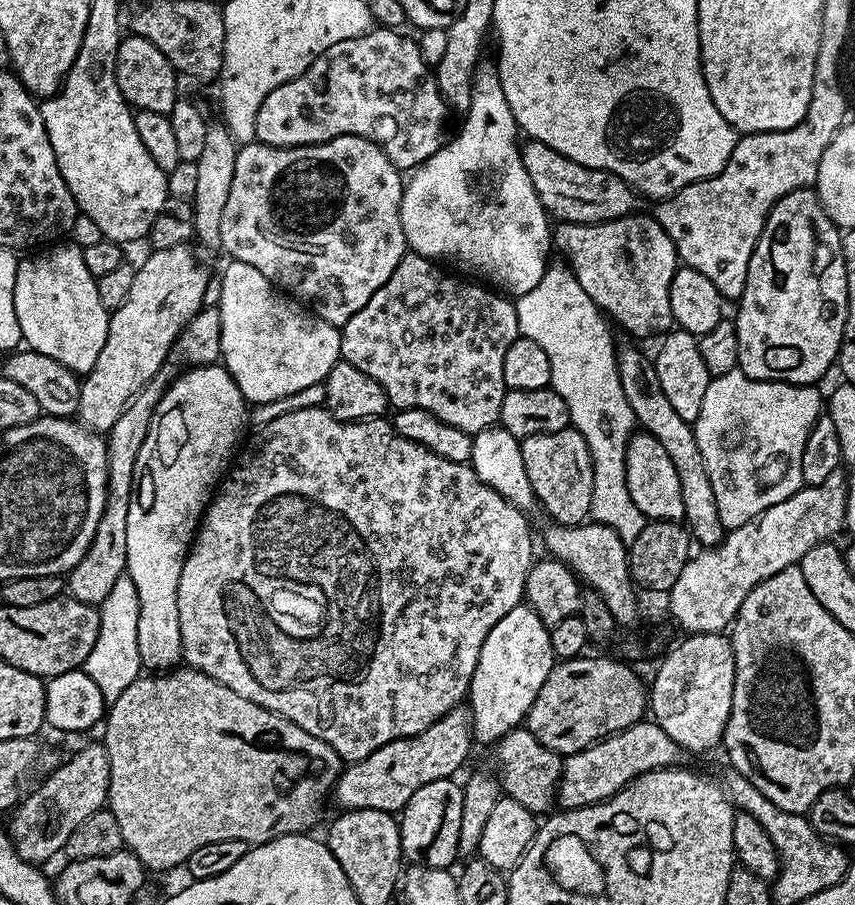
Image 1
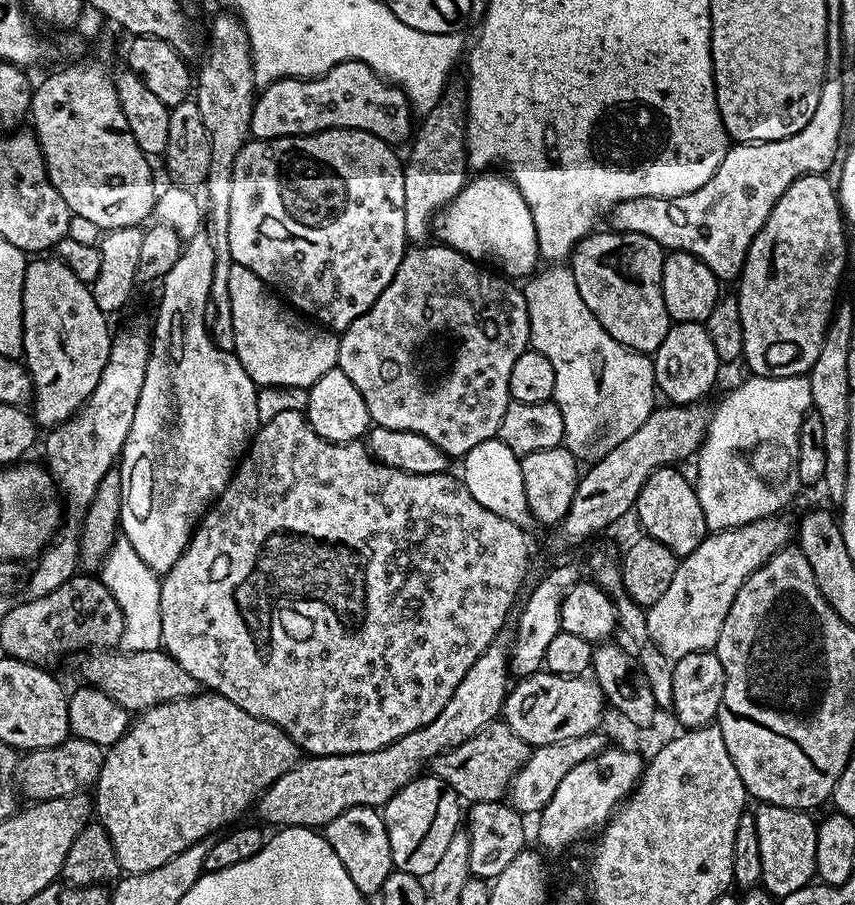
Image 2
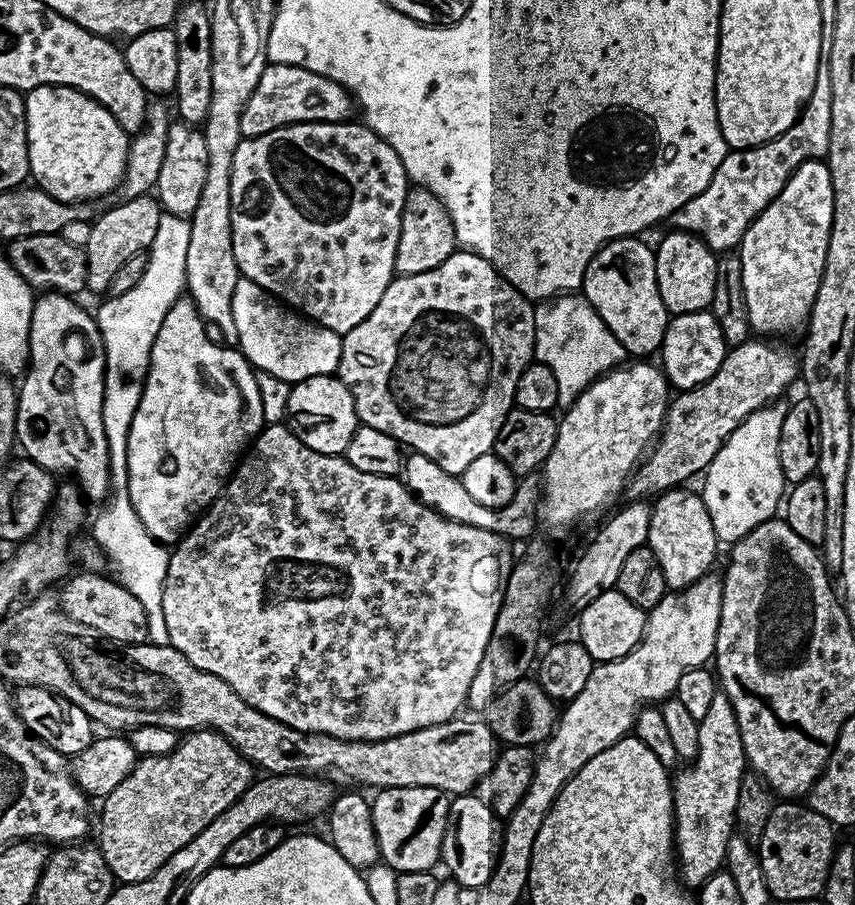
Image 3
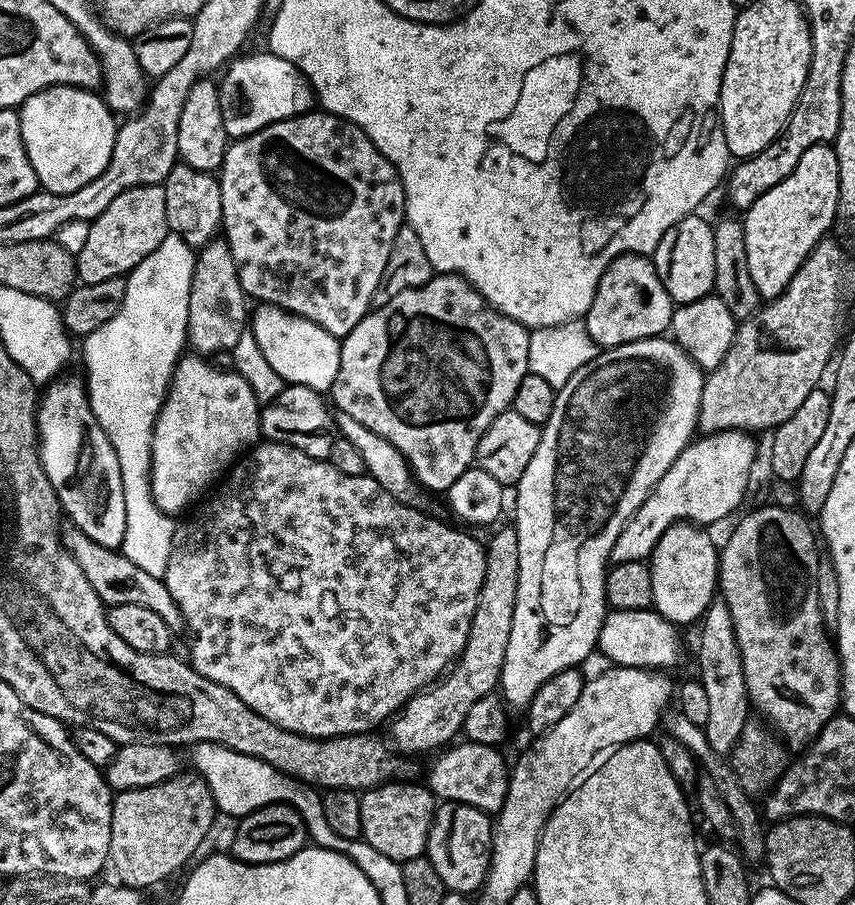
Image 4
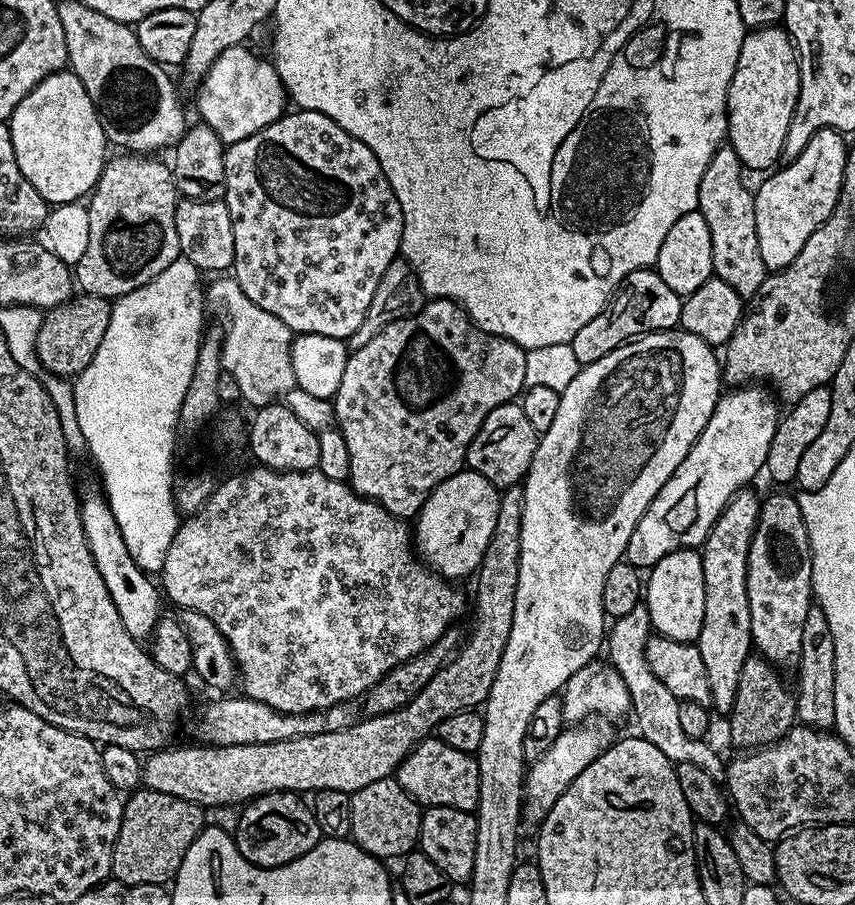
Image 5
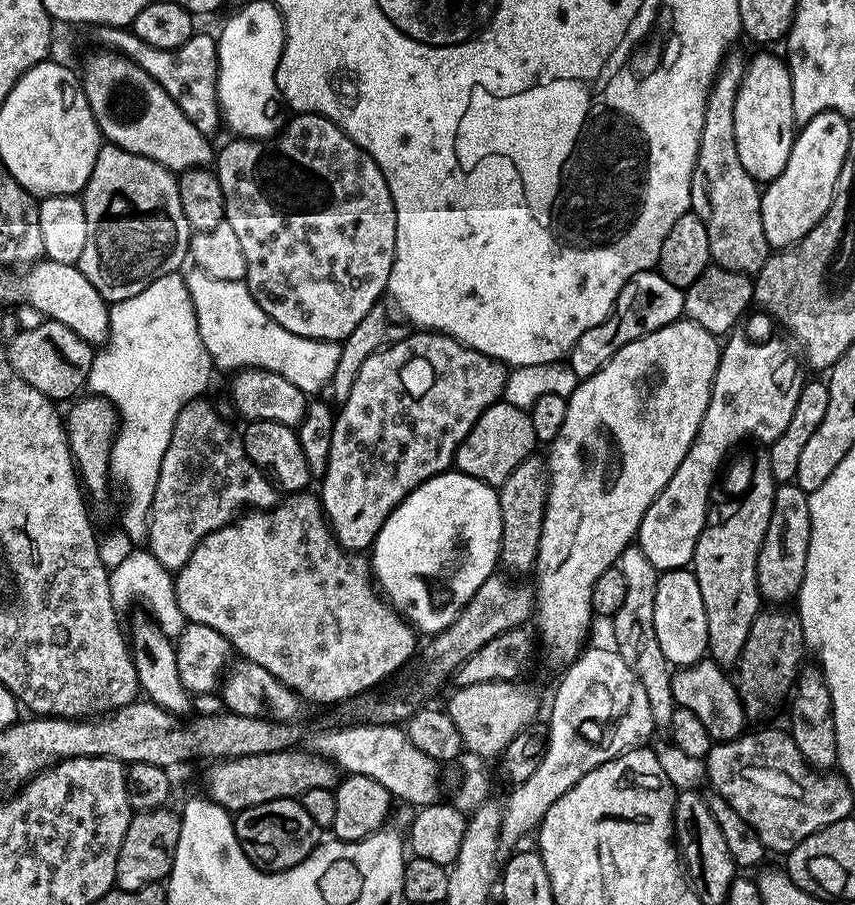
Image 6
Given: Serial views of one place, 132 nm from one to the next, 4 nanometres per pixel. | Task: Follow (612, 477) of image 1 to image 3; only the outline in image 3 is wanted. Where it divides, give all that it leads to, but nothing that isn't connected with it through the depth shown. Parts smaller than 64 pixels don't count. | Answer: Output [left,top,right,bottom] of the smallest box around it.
[535,294,625,406]

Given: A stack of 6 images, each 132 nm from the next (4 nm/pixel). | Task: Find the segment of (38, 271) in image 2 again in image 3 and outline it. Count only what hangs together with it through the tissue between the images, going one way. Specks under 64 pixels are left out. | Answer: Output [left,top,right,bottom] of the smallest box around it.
[15,291,112,502]

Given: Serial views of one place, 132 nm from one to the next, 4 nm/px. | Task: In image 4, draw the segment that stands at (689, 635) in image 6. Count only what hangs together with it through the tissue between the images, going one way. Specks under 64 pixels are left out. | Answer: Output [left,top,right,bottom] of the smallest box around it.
[650,522,720,626]

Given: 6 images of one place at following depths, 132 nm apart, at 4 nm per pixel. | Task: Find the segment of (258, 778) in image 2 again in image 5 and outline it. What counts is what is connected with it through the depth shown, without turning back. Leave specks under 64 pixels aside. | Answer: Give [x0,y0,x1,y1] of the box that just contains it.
[112,790,206,885]

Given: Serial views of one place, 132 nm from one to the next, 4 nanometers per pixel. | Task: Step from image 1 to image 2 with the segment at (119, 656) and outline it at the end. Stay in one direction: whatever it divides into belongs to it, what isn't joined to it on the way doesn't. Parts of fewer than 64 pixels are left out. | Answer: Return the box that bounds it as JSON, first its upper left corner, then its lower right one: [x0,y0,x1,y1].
[98,538,162,652]

